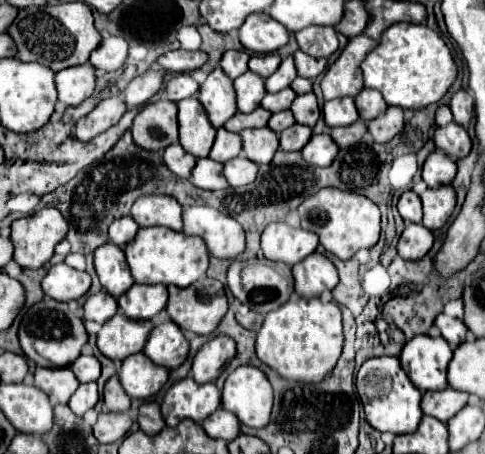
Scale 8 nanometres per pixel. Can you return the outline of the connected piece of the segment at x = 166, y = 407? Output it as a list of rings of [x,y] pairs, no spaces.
[[[193,378],[175,382],[163,396],[161,412],[167,426],[177,426],[183,418],[197,424],[211,416],[221,406],[221,392],[215,384],[197,384]]]

